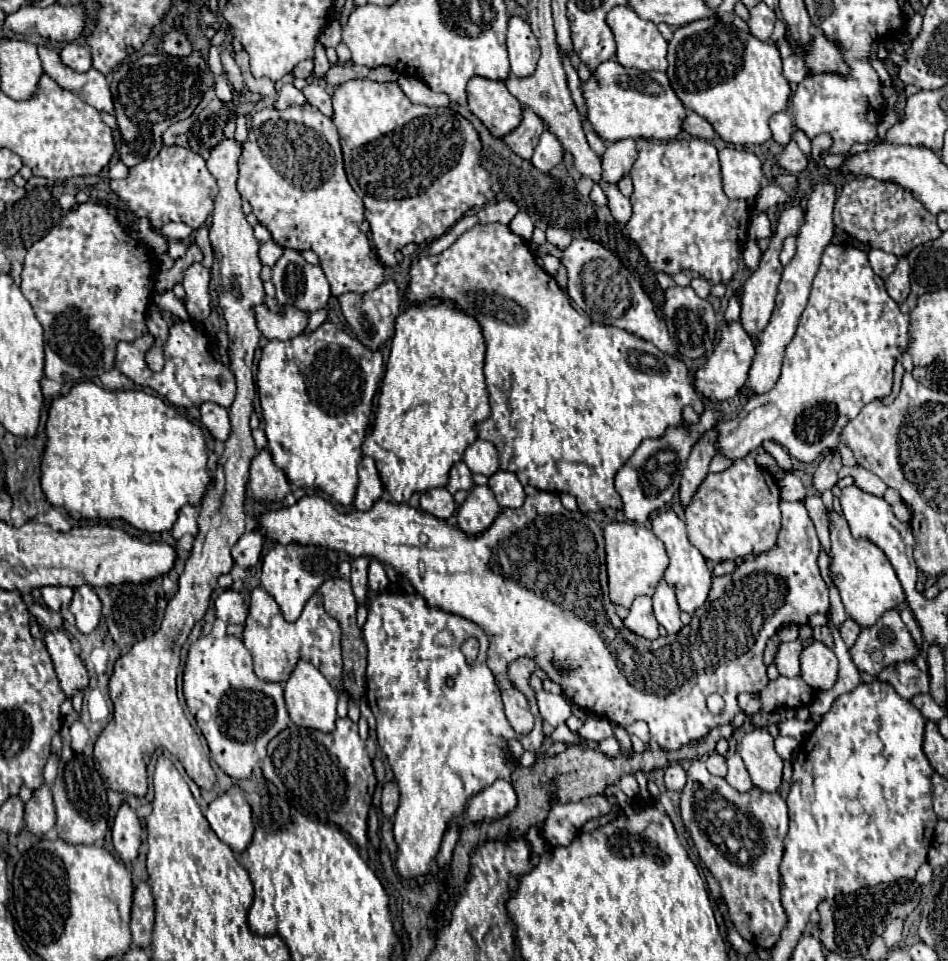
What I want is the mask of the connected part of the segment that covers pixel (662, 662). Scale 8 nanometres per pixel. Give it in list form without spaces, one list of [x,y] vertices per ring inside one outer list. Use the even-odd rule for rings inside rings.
[[[536,491],[536,495],[526,497],[522,507],[502,509],[494,523],[478,535],[466,535],[462,533],[462,529],[458,529],[456,523],[438,519],[404,503],[398,505],[386,501],[386,497],[378,499],[370,511],[340,513],[324,497],[304,495],[290,507],[258,515],[256,525],[262,535],[270,537],[280,545],[322,545],[326,549],[344,551],[350,559],[372,557],[376,561],[388,563],[396,569],[398,575],[406,577],[412,583],[412,587],[426,599],[428,605],[438,607],[446,613],[460,615],[482,627],[490,641],[488,667],[498,679],[506,717],[516,733],[530,733],[534,718],[530,715],[524,695],[516,691],[506,679],[506,665],[518,657],[528,657],[534,659],[538,669],[546,671],[548,679],[558,683],[578,707],[594,715],[606,717],[622,727],[628,727],[634,721],[646,721],[652,741],[656,741],[662,749],[674,751],[706,737],[718,725],[732,723],[734,715],[740,713],[740,707],[736,703],[738,693],[758,693],[768,685],[762,653],[766,641],[782,625],[804,625],[808,623],[808,617],[812,613],[828,613],[830,609],[828,587],[822,581],[816,565],[820,541],[804,503],[780,501],[780,511],[782,527],[772,549],[756,555],[756,559],[742,561],[742,565],[738,565],[736,571],[730,575],[712,577],[712,587],[706,603],[692,615],[692,621],[684,627],[684,649],[678,641],[678,635],[658,637],[652,643],[626,629],[608,597],[602,527],[586,513],[568,511],[560,503],[556,493]],[[552,661],[572,665],[572,673],[558,673]],[[710,693],[720,693],[726,703],[720,715],[712,715],[706,707],[706,697]]]

